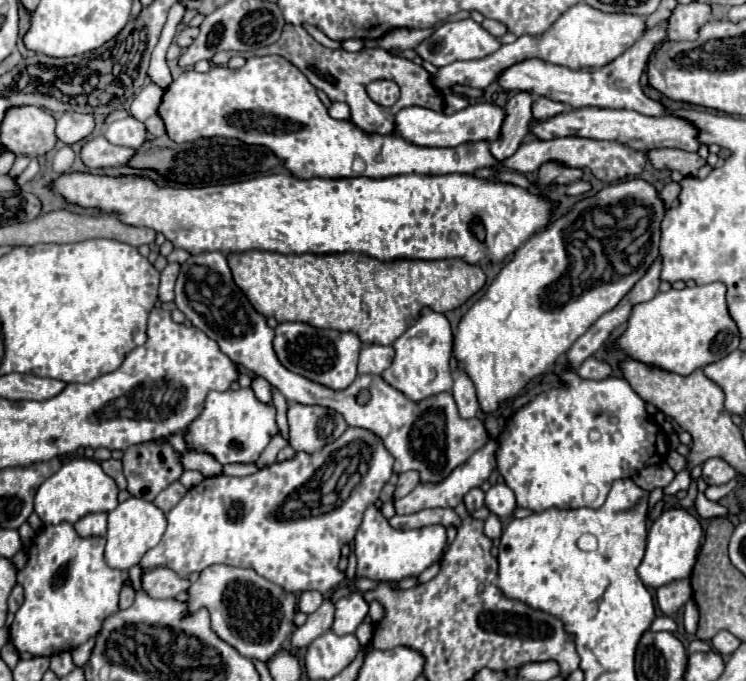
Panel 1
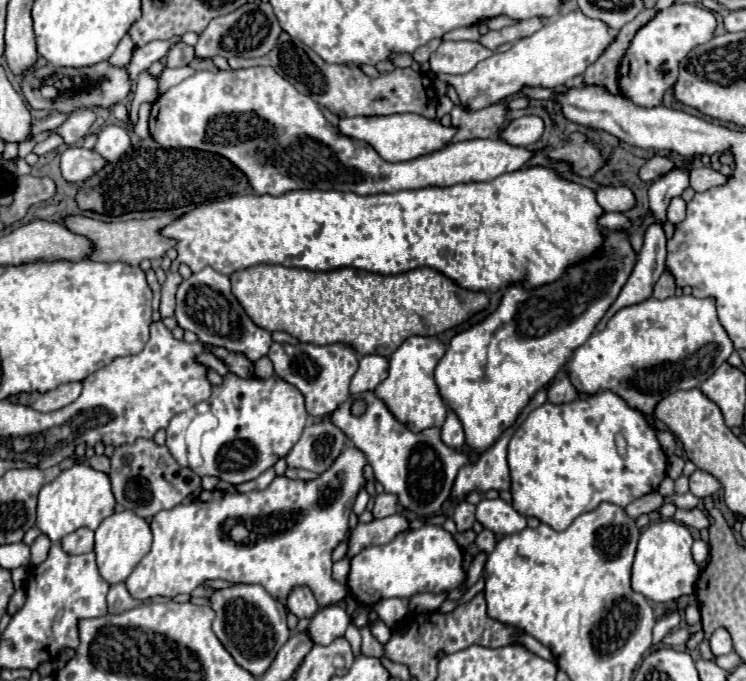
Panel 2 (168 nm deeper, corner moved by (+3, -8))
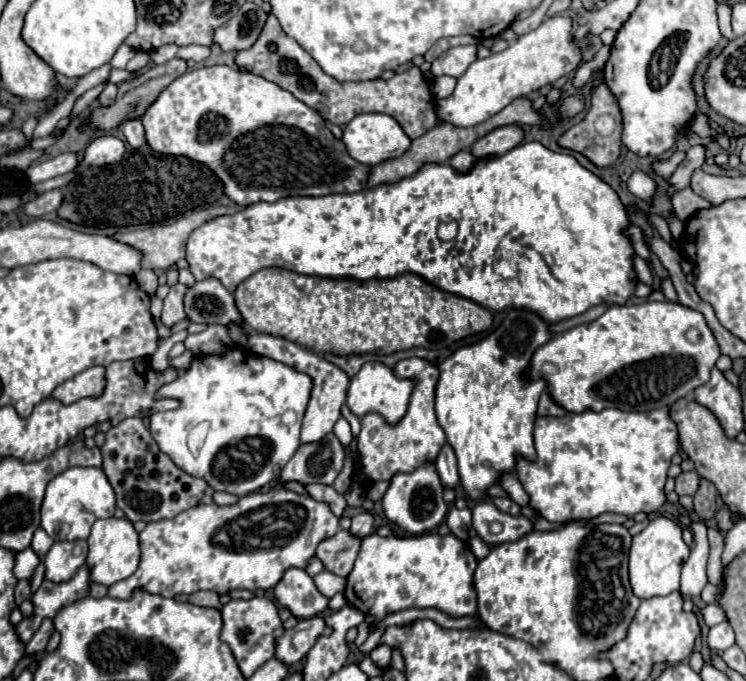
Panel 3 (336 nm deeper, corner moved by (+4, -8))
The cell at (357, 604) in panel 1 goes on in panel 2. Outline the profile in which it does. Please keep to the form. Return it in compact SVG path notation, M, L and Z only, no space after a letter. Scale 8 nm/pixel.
M334 604L334 606L320 608L316 616L312 616L306 628L306 634L312 640L312 644L328 646L334 638L344 636L348 624L350 624L350 618L346 610L340 604Z

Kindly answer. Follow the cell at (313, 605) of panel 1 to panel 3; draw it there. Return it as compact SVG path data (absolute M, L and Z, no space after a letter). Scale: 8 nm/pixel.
M301 568L285 572L283 580L275 586L275 600L289 608L295 618L317 616L329 606L329 598L317 590L313 578Z

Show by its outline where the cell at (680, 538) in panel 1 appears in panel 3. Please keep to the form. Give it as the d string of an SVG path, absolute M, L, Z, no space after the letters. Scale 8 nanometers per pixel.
M659 516L649 522L649 526L633 536L631 552L629 552L629 578L635 596L641 600L653 596L667 596L679 590L679 576L685 560L689 558L689 548L683 540L681 526L665 516Z

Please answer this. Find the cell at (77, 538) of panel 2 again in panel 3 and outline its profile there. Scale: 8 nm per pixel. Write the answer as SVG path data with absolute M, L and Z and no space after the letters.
M87 540L55 542L45 556L45 576L55 582L69 580L87 558Z

